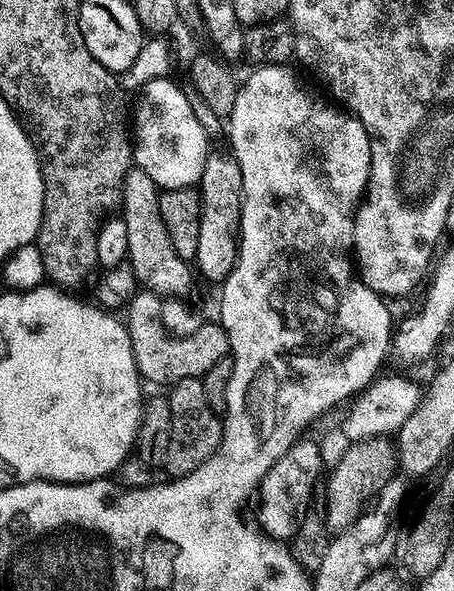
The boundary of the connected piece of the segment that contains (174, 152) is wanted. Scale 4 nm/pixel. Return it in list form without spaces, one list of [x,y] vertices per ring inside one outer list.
[[[159,78],[139,91],[137,97],[139,100],[134,114],[134,132],[132,128],[133,161],[135,167],[146,172],[159,189],[177,190],[182,187],[191,189],[199,185],[201,174],[205,170],[205,160],[210,153],[206,138],[208,132],[198,122],[184,97],[181,85],[176,82],[174,84],[172,81],[173,79],[170,78]]]

